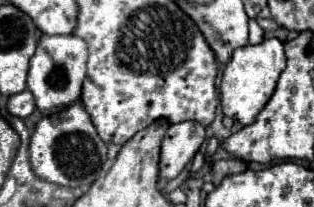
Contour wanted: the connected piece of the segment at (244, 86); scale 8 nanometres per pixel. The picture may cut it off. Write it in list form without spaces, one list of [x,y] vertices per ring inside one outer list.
[[[264,38],[260,44],[248,44],[242,48],[236,48],[228,64],[224,66],[222,72],[222,86],[220,86],[220,104],[224,116],[238,120],[240,124],[252,124],[258,116],[258,112],[266,106],[270,96],[276,90],[276,82],[280,74],[286,68],[286,56],[284,56],[284,46],[278,38]]]

